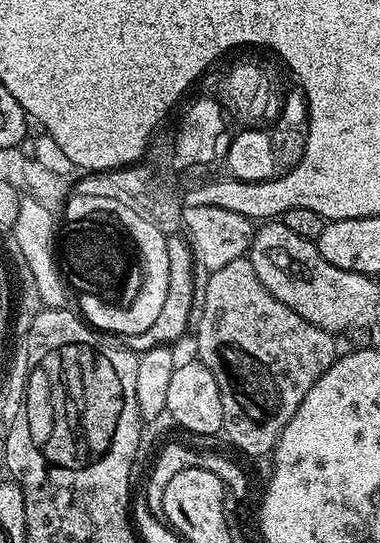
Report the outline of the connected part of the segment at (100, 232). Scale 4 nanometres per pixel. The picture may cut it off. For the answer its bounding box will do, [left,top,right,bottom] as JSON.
[57,217,143,305]

